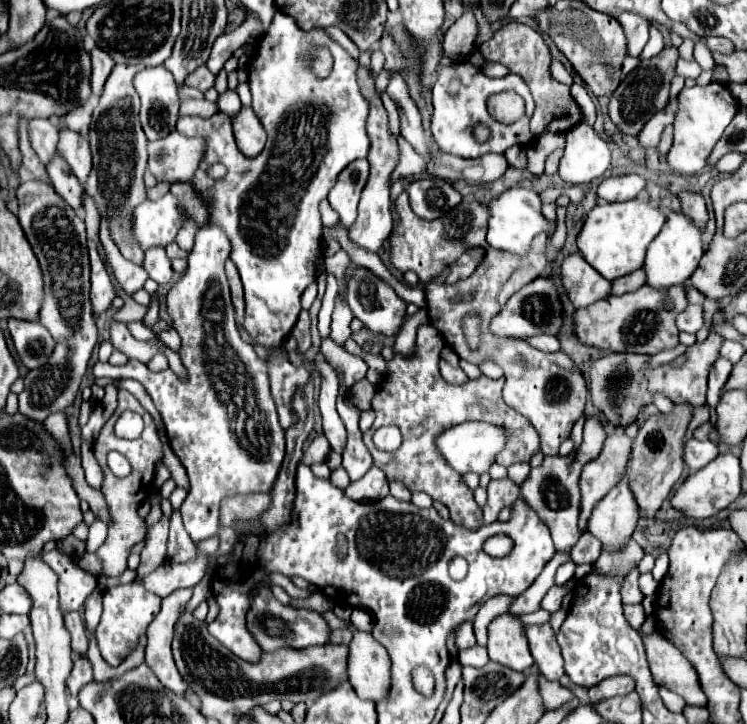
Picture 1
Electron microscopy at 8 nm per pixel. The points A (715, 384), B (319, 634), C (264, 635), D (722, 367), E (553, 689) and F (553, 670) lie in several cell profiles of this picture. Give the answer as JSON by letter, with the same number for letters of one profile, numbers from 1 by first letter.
{"A":1,"B":2,"C":2,"D":1,"E":3,"F":4}

